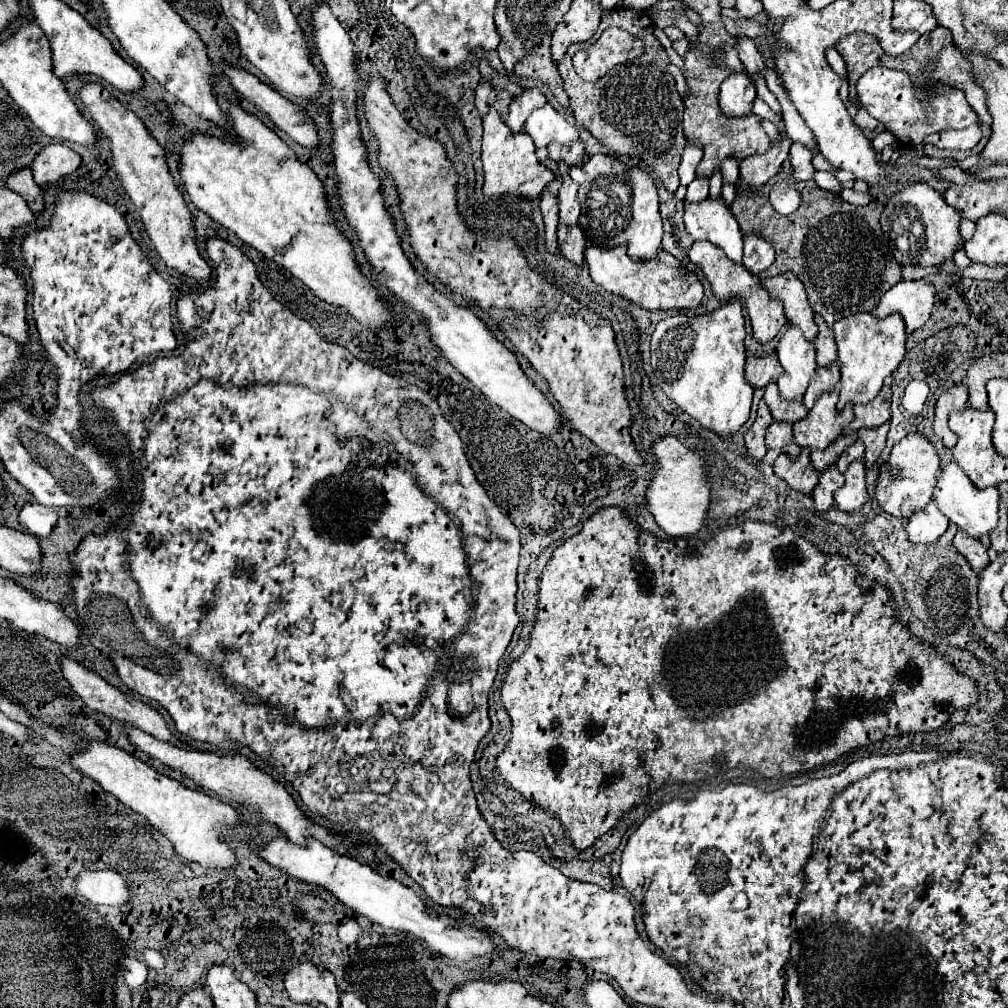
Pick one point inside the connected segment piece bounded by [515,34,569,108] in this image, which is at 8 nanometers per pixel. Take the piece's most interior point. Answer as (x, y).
(538, 65)

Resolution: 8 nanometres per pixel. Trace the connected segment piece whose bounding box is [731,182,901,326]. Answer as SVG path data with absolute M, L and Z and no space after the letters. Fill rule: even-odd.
M797 182L795 190L801 194L801 206L789 214L777 214L773 206L769 206L769 186L763 186L759 196L751 198L751 194L737 184L737 198L731 206L733 216L737 218L743 234L761 234L771 246L775 248L775 262L769 270L761 272L761 278L785 274L787 270L793 272L807 288L809 304L815 310L815 314L823 316L823 320L833 326L837 320L857 314L857 312L873 312L873 308L879 304L881 294L885 294L891 286L895 286L901 280L901 266L895 262L889 242L881 232L879 216L883 212L883 204L873 200L867 206L853 206L841 196L833 196L833 192L821 190L813 182Z

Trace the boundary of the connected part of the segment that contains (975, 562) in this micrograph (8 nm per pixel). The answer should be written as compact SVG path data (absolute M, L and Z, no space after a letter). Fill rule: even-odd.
M957 532L955 534L955 548L965 556L965 560L971 564L973 572L979 576L981 570L985 570L985 566L989 564L989 556L987 556L987 548L977 542L975 538L969 538L965 532Z

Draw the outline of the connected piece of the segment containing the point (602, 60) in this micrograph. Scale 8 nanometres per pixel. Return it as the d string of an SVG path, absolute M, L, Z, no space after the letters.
M607 28L593 46L583 48L573 56L573 68L583 80L595 82L615 64L629 62L643 53L644 45L640 39L621 28Z

